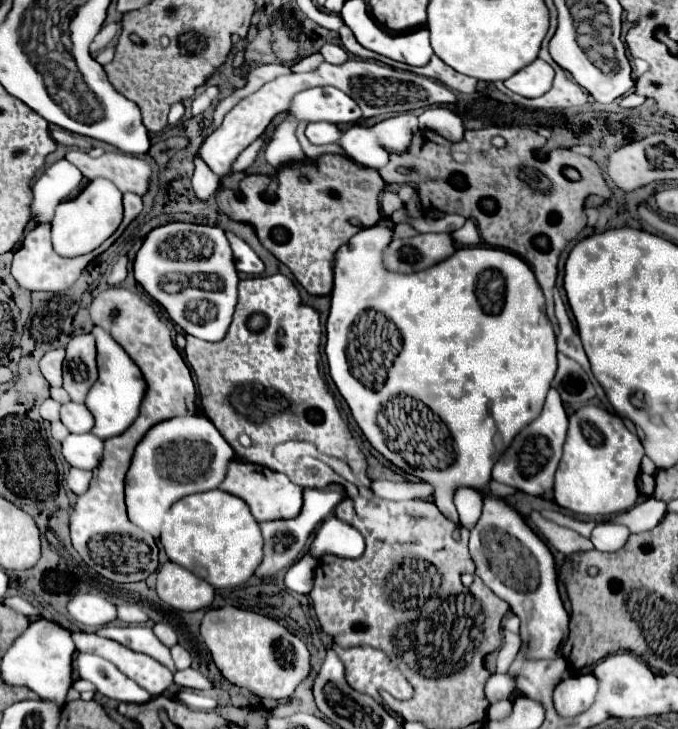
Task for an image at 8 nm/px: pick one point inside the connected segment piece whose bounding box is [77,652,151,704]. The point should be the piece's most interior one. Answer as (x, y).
(110, 682)

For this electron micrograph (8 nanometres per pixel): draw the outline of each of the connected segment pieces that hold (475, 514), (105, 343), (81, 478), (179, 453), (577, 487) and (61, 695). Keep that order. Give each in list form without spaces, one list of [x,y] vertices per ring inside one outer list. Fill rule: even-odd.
[[[460,488],[455,493],[454,503],[460,504],[460,520],[464,518],[464,522],[471,522],[464,524],[473,525],[479,520],[479,516],[481,516],[481,506],[483,506],[483,498],[481,498],[481,494],[479,494],[477,490]]]
[[[95,326],[91,330],[91,334],[95,336],[95,344],[97,344],[99,378],[93,384],[93,388],[89,390],[89,394],[85,398],[85,406],[95,416],[95,426],[93,426],[91,432],[97,438],[107,440],[111,436],[123,434],[133,424],[133,420],[137,418],[139,402],[141,402],[143,390],[145,390],[145,380],[143,380],[139,368],[135,366],[135,362],[125,354],[125,350],[105,330],[101,330],[101,328]]]
[[[71,468],[69,476],[67,476],[67,486],[75,492],[75,494],[83,494],[89,488],[91,482],[91,472],[87,470],[79,470],[79,468]]]
[[[185,414],[155,424],[137,444],[125,476],[125,504],[129,520],[141,530],[159,536],[165,512],[183,496],[215,490],[233,460],[233,448],[203,414]],[[197,426],[197,432],[193,430]]]
[[[593,404],[581,406],[577,412],[569,416],[569,432],[563,446],[563,458],[555,474],[555,502],[561,508],[567,508],[583,516],[609,516],[609,514],[629,510],[639,498],[637,476],[639,476],[639,466],[643,456],[645,450],[641,440],[625,428],[623,420],[617,414],[611,414],[609,410]]]
[[[41,618],[31,622],[29,628],[5,652],[1,664],[1,676],[3,680],[7,680],[7,684],[27,686],[35,694],[63,704],[67,690],[71,688],[73,652],[75,652],[75,644],[71,640],[71,632],[55,624],[53,620]]]

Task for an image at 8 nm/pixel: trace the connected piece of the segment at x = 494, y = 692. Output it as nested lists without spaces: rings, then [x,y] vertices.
[[[491,674],[491,678],[485,684],[485,698],[495,704],[499,700],[509,700],[517,692],[517,686],[513,684],[513,676],[509,674]]]

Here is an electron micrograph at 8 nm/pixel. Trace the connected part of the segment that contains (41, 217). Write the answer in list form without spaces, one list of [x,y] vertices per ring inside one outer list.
[[[57,160],[51,164],[31,186],[33,202],[31,202],[31,222],[51,224],[55,216],[57,204],[61,204],[83,180],[83,174],[77,166],[69,164],[69,160]]]

